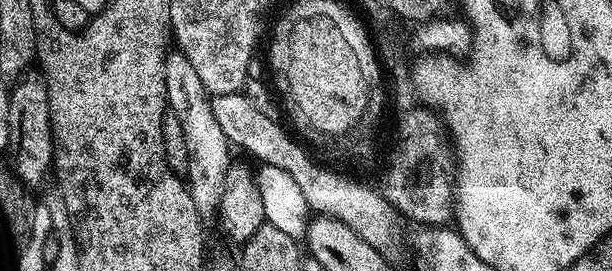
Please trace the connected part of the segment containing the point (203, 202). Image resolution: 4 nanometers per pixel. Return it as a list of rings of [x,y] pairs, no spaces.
[[[169,51],[165,55],[165,99],[168,108],[183,123],[183,139],[187,139],[189,167],[187,188],[195,199],[195,207],[202,211],[216,210],[225,190],[225,176],[231,168],[229,152],[231,146],[227,135],[219,128],[212,111],[210,98],[205,92],[191,59],[179,51]]]

